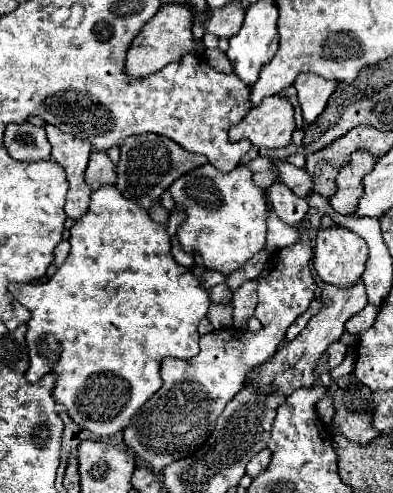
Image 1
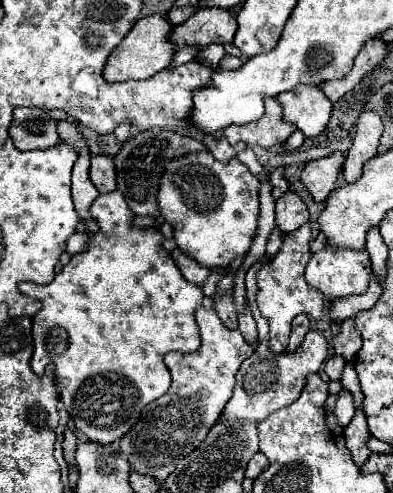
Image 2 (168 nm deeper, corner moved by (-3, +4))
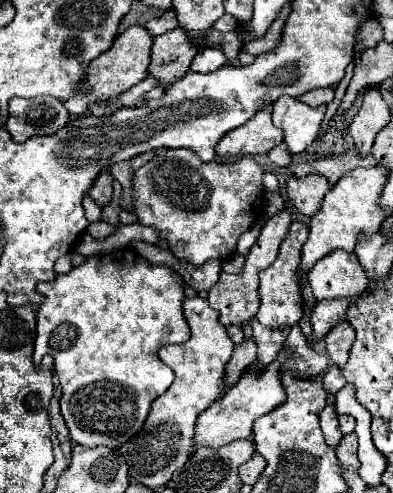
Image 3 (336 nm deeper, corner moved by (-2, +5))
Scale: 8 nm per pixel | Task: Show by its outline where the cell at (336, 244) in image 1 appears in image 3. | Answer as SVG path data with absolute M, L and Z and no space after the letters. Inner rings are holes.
M334 250L308 272L308 284L318 302L354 298L366 290L368 276L354 252Z

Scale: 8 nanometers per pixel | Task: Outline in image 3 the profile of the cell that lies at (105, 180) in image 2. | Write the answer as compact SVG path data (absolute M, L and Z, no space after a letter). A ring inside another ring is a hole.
M102 172L98 178L96 178L96 184L90 188L90 194L92 200L98 204L98 206L106 206L110 200L112 200L112 176L108 172Z

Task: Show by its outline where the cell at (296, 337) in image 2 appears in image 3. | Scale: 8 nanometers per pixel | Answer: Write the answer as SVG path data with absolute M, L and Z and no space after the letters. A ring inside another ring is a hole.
M252 320L252 338L254 338L256 348L258 348L258 358L256 358L258 370L264 370L272 360L276 360L288 332L290 330L286 330L286 328L272 330L272 328L262 326L258 320Z

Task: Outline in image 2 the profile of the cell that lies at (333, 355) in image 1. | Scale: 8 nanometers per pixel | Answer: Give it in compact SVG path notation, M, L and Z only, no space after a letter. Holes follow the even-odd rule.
M333 355L327 363L325 363L325 373L329 375L329 379L341 379L345 367L345 359L341 359L341 355Z

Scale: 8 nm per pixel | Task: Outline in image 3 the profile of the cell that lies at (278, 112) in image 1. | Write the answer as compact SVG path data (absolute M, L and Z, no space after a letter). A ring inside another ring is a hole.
M266 106L244 126L228 132L218 142L216 154L220 162L232 162L232 158L238 156L268 154L274 146L282 142L282 138L284 134L280 132L280 128L274 128L272 124L272 106Z

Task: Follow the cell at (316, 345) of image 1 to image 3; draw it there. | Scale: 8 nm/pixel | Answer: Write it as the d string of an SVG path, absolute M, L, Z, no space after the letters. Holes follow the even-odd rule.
M280 352L280 356L264 368L264 372L256 372L256 364L250 366L248 374L240 378L236 388L230 388L226 396L216 400L208 410L204 410L196 420L196 432L194 432L194 450L196 448L212 448L218 450L234 440L248 438L252 434L252 424L256 418L272 412L272 408L280 406L286 400L284 386L280 384L280 364L284 362L286 354Z

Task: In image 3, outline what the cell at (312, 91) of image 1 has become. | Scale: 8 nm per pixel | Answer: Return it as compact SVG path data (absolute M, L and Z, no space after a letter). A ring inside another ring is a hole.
M282 96L274 102L274 124L284 130L284 144L290 154L304 152L318 136L326 108L310 108L296 98Z

